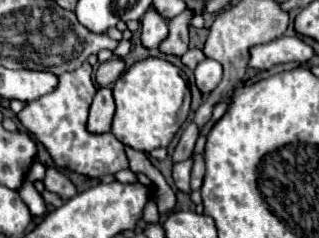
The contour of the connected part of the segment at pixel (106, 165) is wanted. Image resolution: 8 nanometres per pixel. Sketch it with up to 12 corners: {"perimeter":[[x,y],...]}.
{"perimeter":[[92,66],[16,118],[60,170],[102,178],[128,168],[112,132],[86,130]]}

